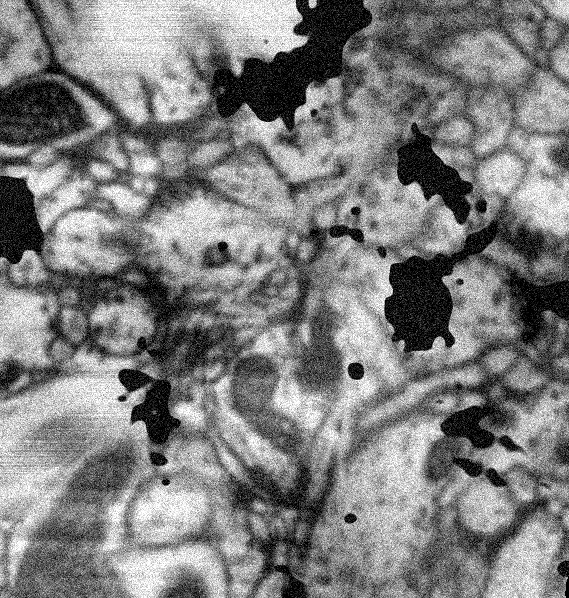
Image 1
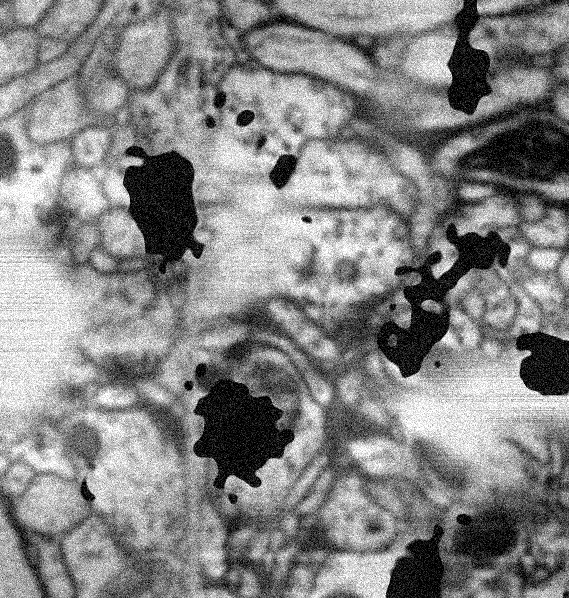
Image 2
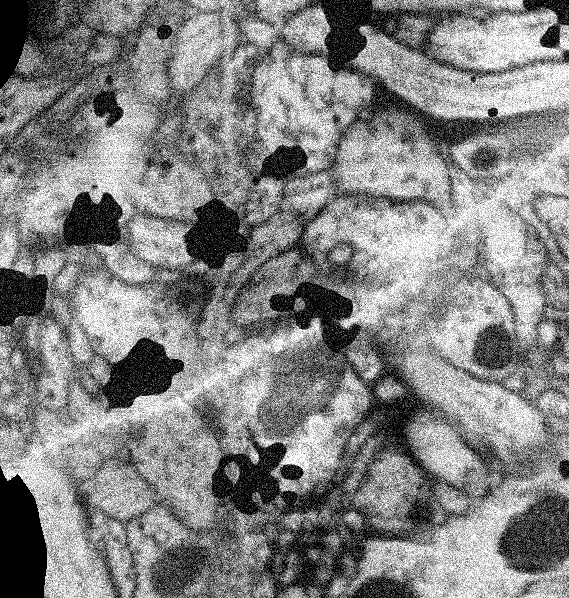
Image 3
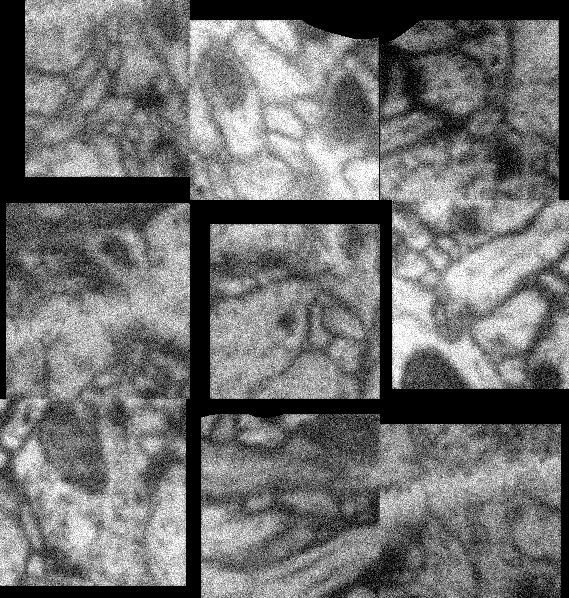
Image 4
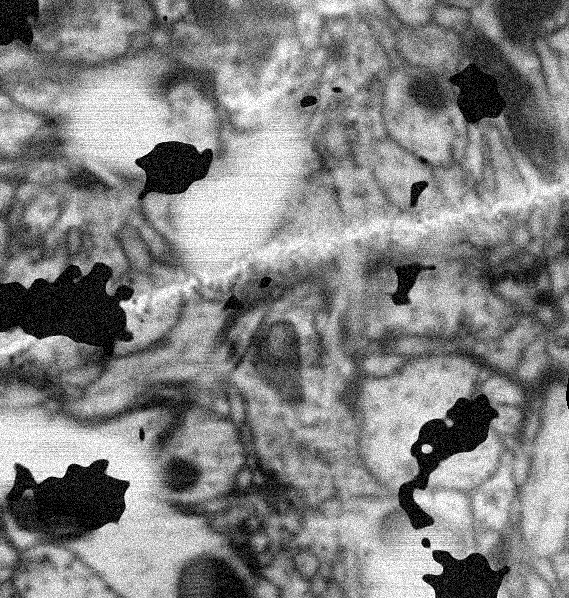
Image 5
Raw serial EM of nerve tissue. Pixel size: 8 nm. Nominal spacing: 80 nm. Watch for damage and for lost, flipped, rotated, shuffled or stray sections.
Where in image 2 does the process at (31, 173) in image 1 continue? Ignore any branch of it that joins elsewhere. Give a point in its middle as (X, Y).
(558, 229)

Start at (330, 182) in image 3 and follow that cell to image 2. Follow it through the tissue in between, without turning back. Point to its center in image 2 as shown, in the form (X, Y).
(257, 196)

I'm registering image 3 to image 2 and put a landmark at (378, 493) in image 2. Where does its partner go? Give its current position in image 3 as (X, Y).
(426, 483)

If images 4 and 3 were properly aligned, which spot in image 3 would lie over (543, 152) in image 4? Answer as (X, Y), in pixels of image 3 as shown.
(213, 84)

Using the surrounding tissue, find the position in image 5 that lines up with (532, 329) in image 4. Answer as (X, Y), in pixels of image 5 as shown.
(161, 439)

